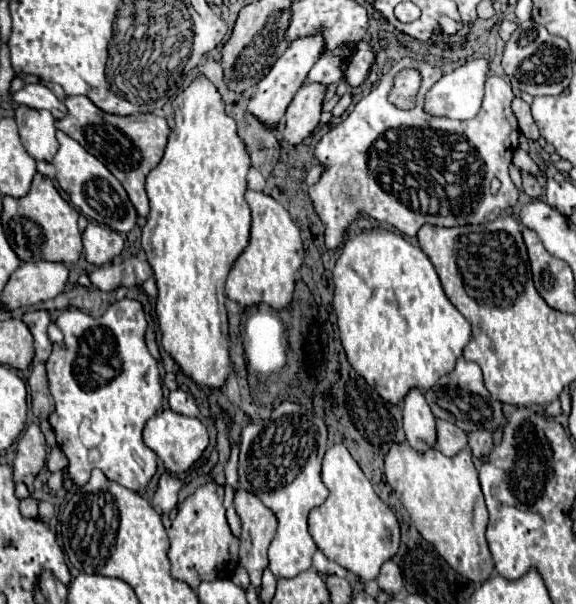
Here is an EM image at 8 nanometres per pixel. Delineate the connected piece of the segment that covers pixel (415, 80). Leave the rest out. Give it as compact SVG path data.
M403 70L395 76L395 86L391 92L391 102L397 104L399 108L411 108L413 106L413 96L419 90L421 76L415 70Z

